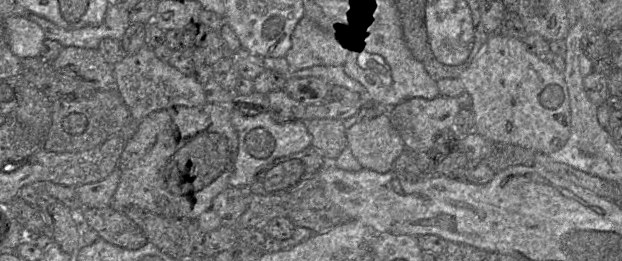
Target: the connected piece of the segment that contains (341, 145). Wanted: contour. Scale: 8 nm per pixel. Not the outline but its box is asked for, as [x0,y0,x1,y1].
[306,119,347,162]

